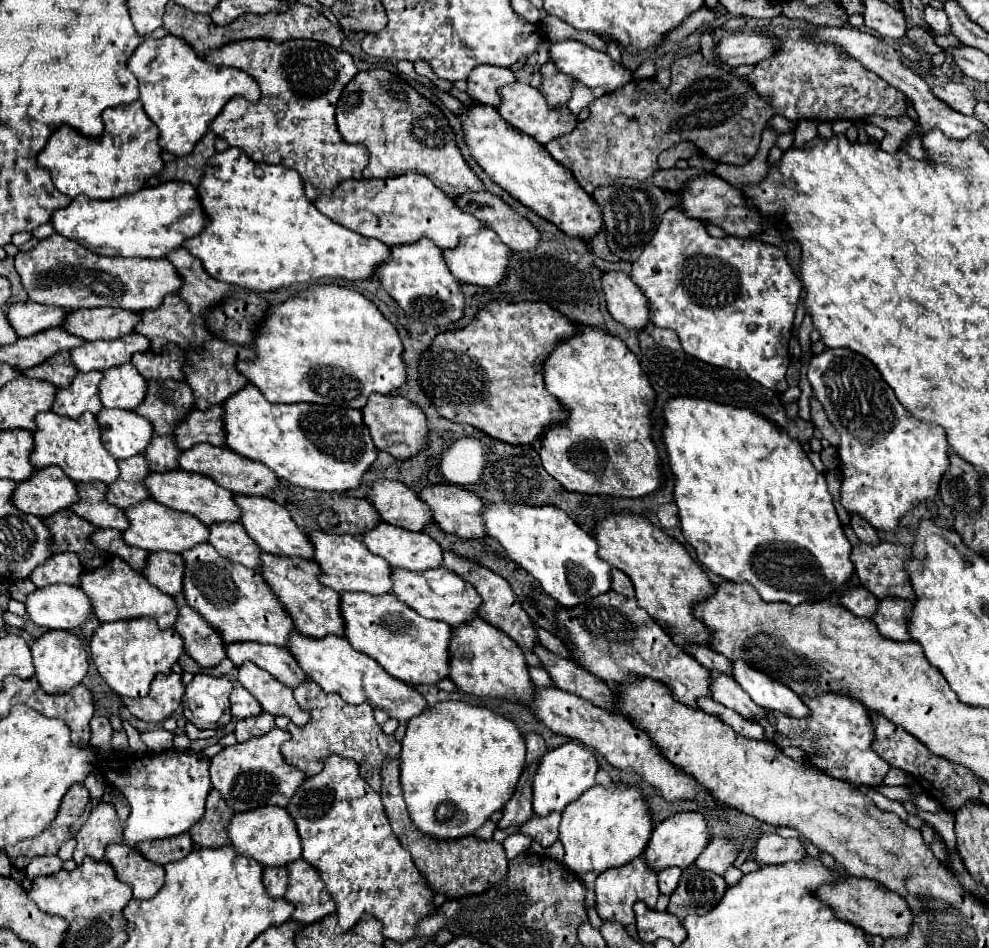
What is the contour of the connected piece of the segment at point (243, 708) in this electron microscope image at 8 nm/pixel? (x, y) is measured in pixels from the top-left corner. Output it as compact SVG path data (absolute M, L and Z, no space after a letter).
M234 688L230 694L230 702L232 702L232 716L236 718L252 718L262 714L262 706L246 688Z

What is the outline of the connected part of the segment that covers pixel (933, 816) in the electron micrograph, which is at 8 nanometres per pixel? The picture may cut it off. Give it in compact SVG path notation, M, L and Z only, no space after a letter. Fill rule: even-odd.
M941 810L935 813L917 813L920 818L927 821L943 838L946 847L956 850L956 835L954 830L954 813Z

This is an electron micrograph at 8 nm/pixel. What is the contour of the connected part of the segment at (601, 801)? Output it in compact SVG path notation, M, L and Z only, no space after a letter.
M596 784L562 810L560 842L564 844L566 850L564 864L578 874L588 870L600 874L608 868L624 866L626 862L644 852L650 836L652 836L650 808L638 786Z

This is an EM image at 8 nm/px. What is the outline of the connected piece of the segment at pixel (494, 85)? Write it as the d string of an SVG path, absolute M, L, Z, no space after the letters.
M476 66L468 76L468 96L480 104L488 104L498 108L498 88L504 84L516 82L512 70L498 66Z

